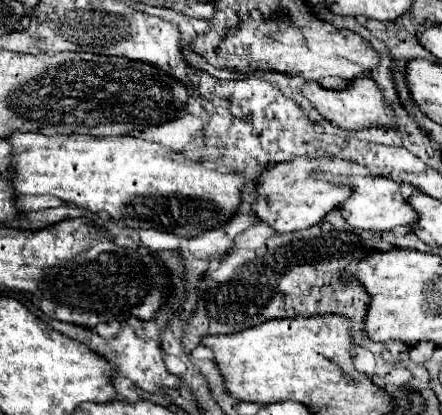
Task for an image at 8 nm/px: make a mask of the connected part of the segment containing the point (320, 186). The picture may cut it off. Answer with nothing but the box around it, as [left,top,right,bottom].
[255,158,357,232]

